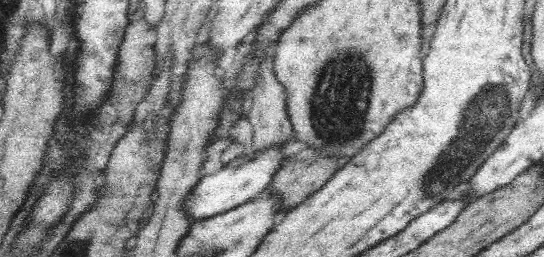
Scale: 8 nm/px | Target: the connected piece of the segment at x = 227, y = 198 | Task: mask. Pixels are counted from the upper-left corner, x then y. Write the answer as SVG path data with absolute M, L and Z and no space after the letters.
M276 146L261 153L255 152L249 157L240 156L229 161L220 171L203 176L198 185L194 186L193 193L186 200L186 211L195 219L206 219L247 204L247 201L267 192L286 158L283 157L283 146Z

